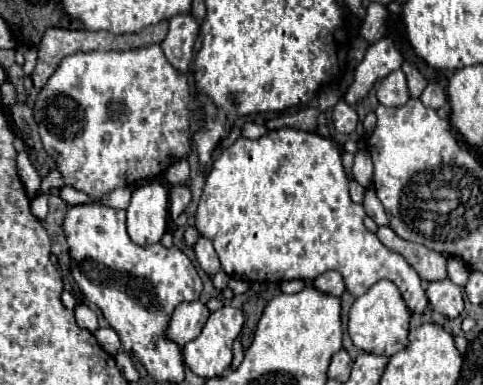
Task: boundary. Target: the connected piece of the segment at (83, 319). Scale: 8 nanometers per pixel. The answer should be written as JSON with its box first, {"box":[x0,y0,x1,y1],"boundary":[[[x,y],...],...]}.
{"box":[75,305,99,333],"boundary":[[[77,305],[75,307],[75,317],[77,317],[77,323],[79,327],[95,333],[99,329],[99,323],[97,323],[97,315],[87,307],[87,305]]]}

